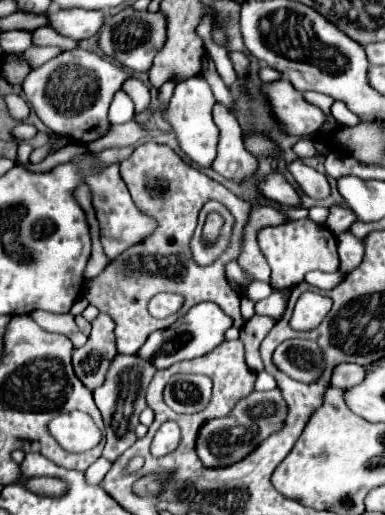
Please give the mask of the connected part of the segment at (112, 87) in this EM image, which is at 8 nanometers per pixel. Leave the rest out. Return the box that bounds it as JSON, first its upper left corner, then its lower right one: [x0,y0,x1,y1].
[22,48,130,144]

